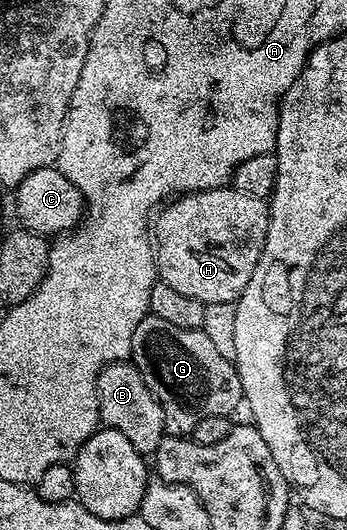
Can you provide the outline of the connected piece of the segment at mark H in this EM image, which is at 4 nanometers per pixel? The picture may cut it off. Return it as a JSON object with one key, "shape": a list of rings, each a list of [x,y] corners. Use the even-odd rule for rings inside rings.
{"shape":[[[230,186],[190,192],[169,201],[156,216],[156,263],[161,283],[172,286],[172,290],[187,298],[196,298],[201,304],[234,304],[248,286],[252,270],[256,270],[269,221],[268,208],[263,201],[240,194]]]}

